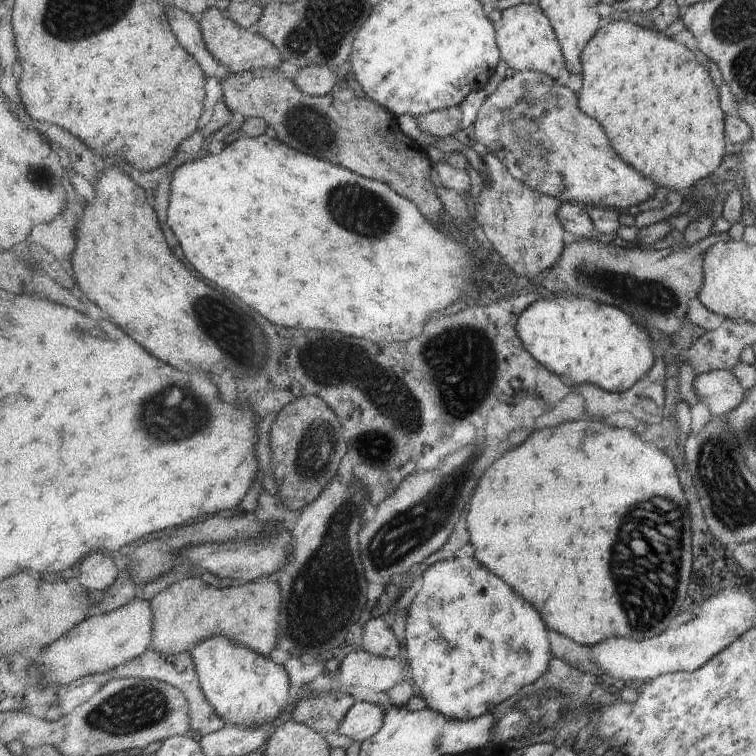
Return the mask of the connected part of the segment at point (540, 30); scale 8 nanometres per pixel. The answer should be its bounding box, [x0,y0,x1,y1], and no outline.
[497,4,567,81]

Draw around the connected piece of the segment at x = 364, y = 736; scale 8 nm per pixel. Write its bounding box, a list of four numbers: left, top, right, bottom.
[337,701,385,743]

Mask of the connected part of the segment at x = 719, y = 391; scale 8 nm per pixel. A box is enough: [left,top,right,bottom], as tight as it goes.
[691,370,743,417]

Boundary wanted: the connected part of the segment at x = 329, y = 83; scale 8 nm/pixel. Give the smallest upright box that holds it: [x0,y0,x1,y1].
[292,66,337,96]

